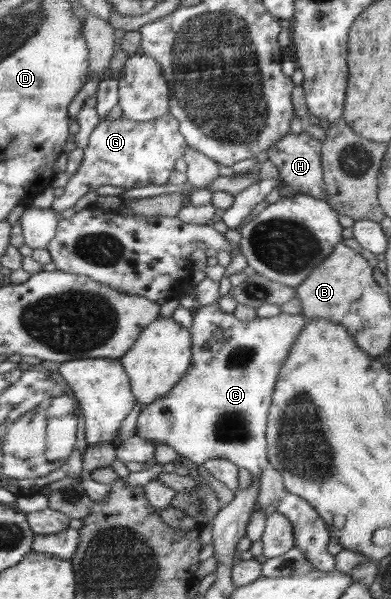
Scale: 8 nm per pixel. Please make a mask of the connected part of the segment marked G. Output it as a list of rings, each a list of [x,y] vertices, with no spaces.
[[[171,112],[151,121],[135,121],[125,114],[117,119],[103,120],[90,137],[85,160],[76,176],[65,188],[65,195],[57,198],[52,208],[60,214],[73,208],[86,194],[102,186],[112,185],[127,189],[146,186],[162,186],[170,182],[178,160],[183,159],[189,148],[181,133],[178,117]]]

